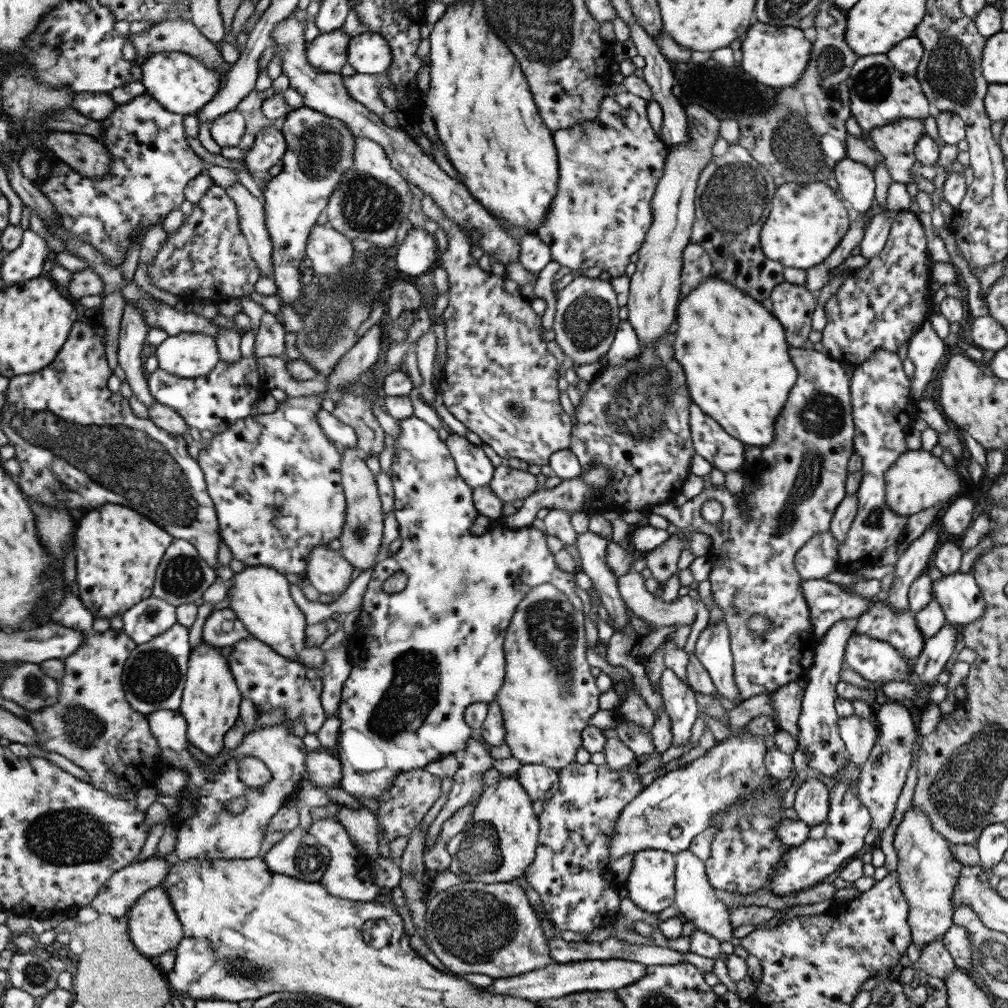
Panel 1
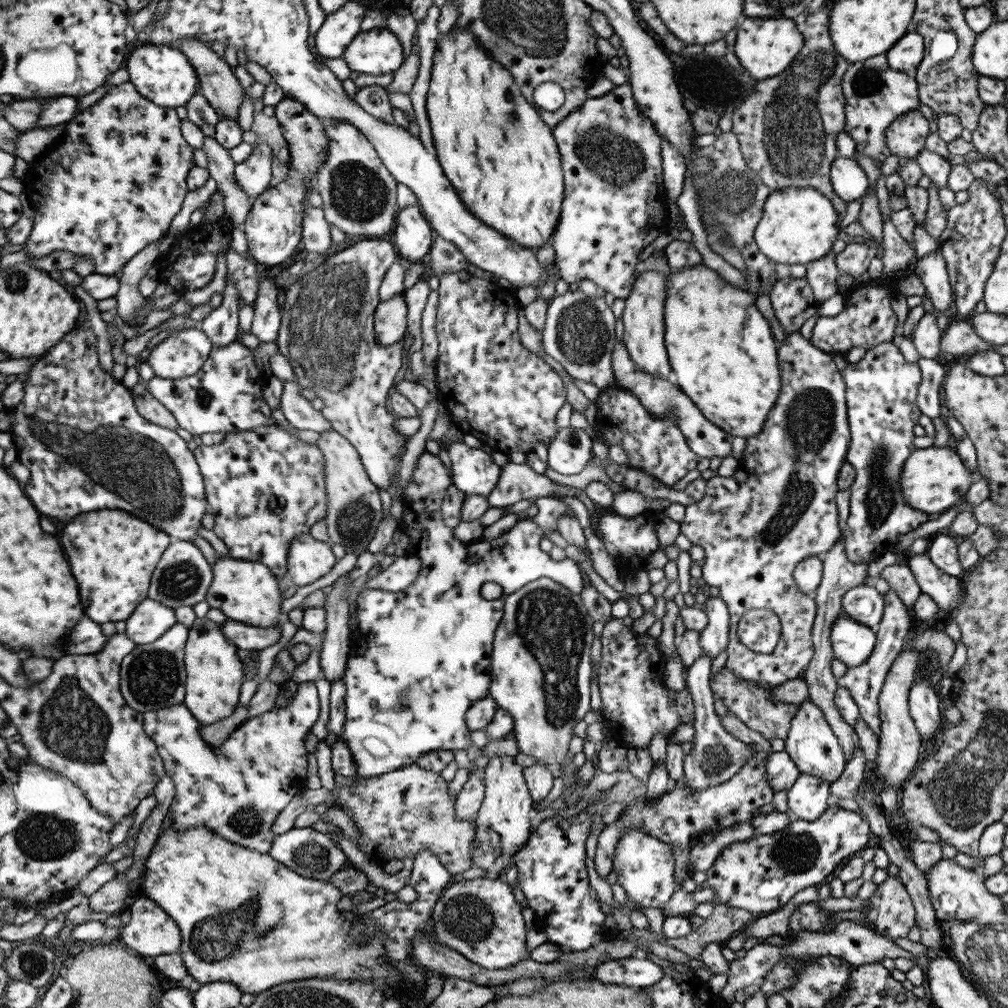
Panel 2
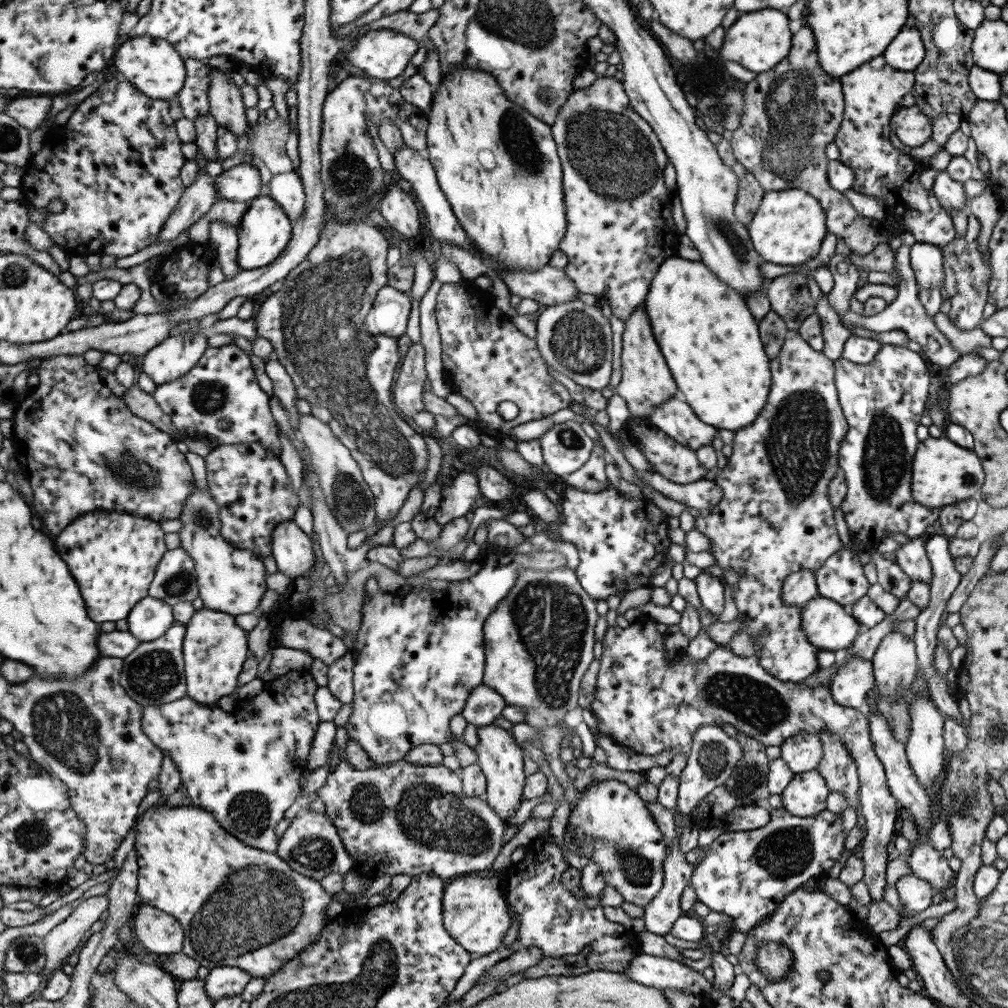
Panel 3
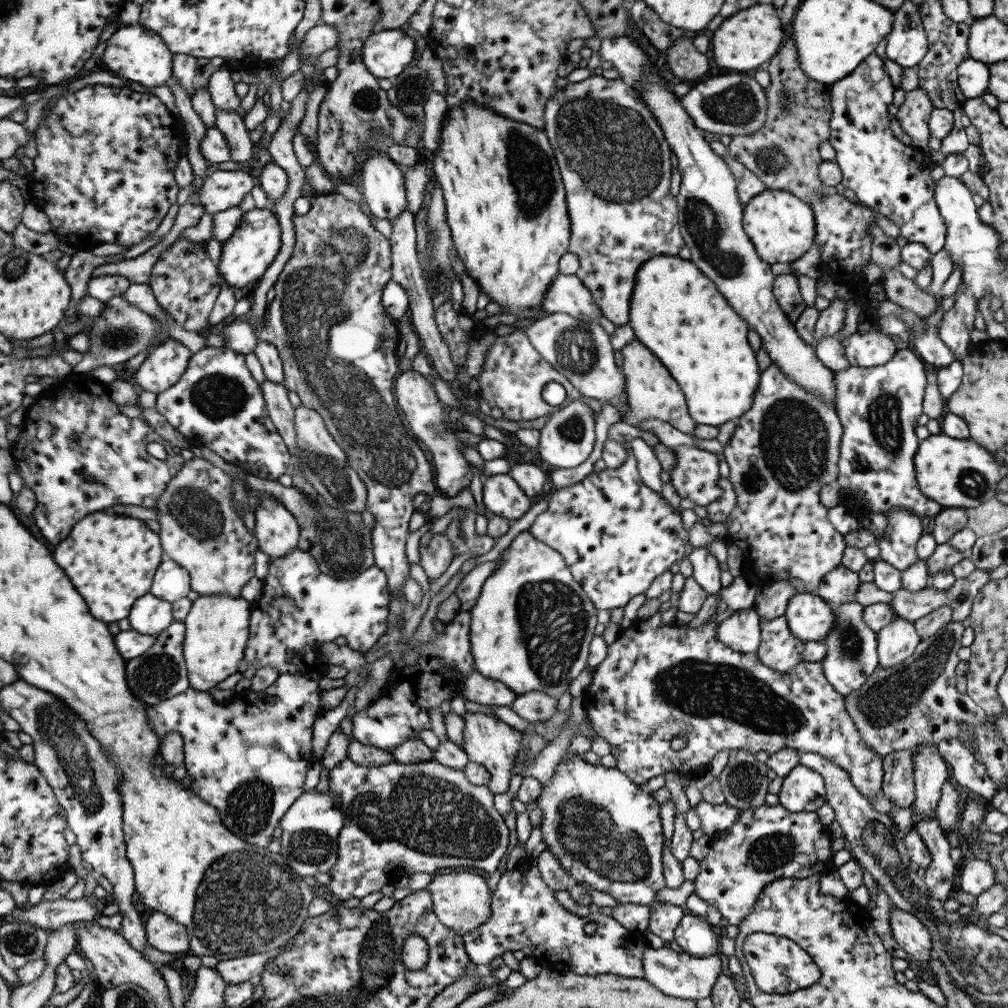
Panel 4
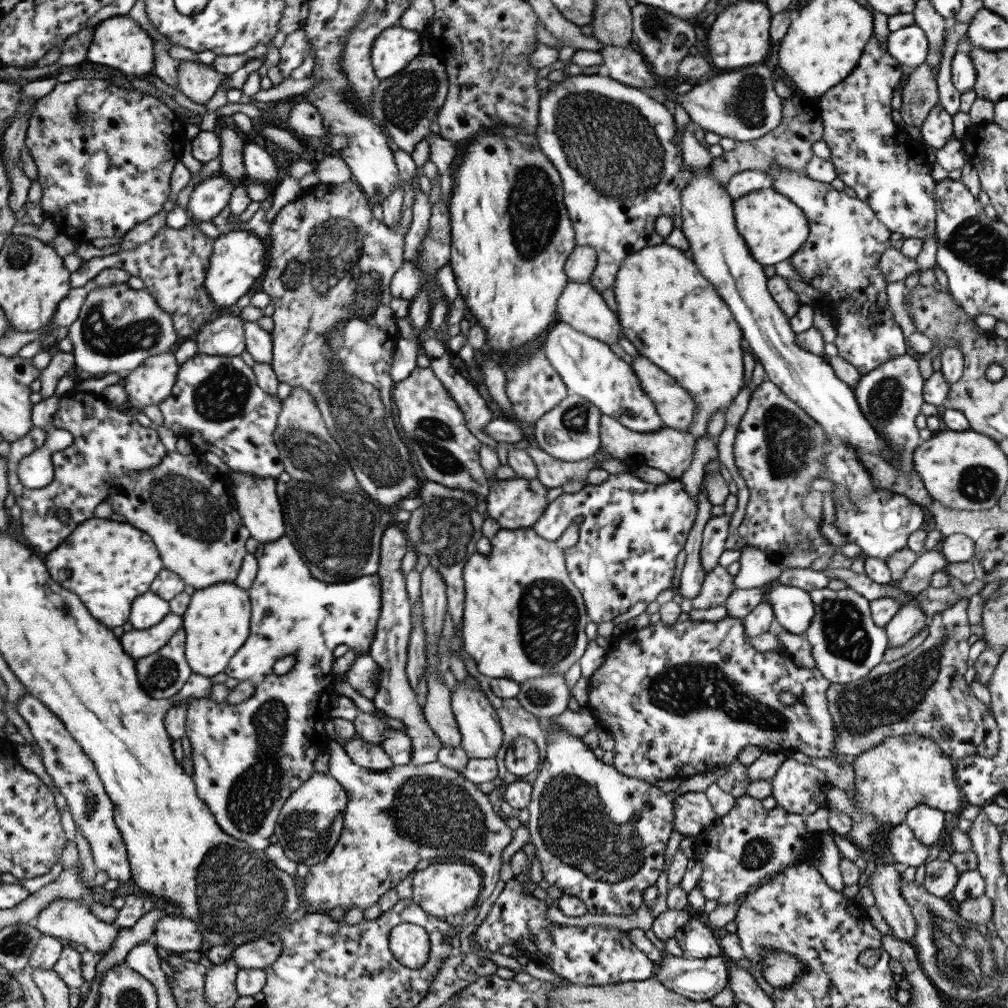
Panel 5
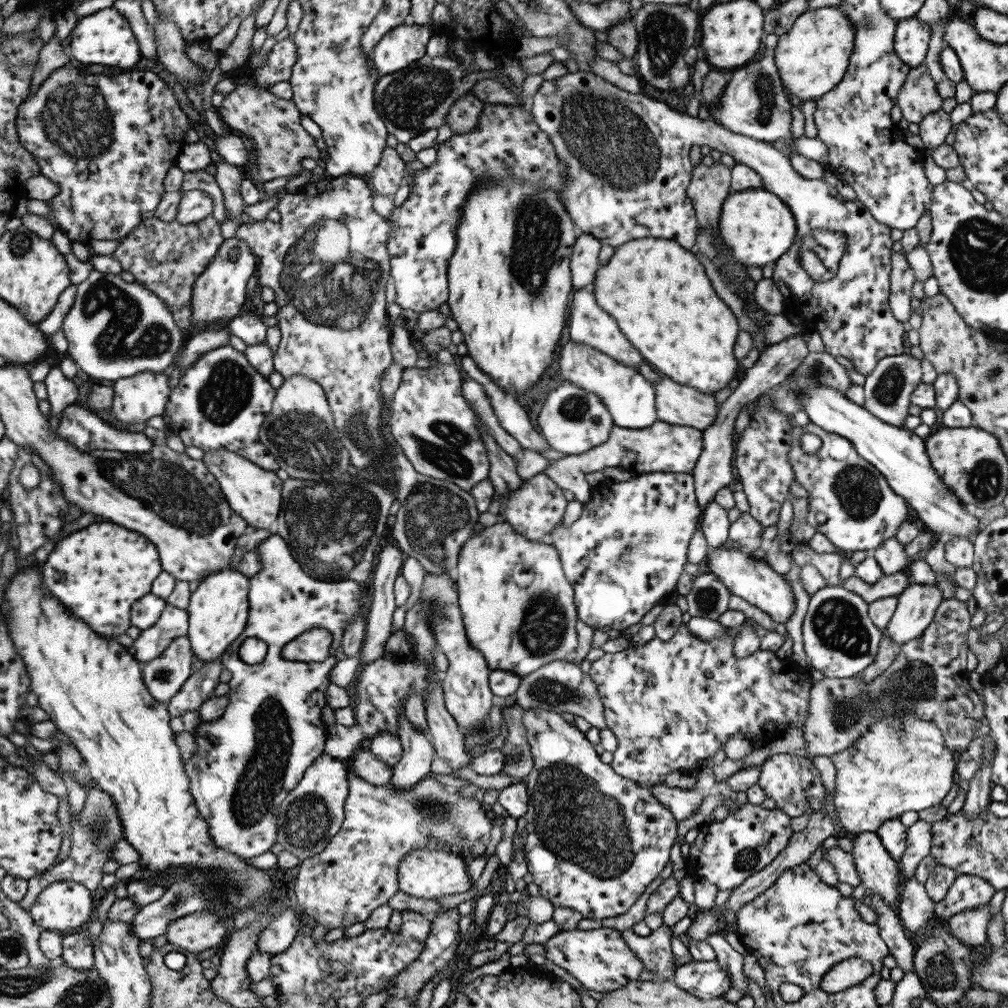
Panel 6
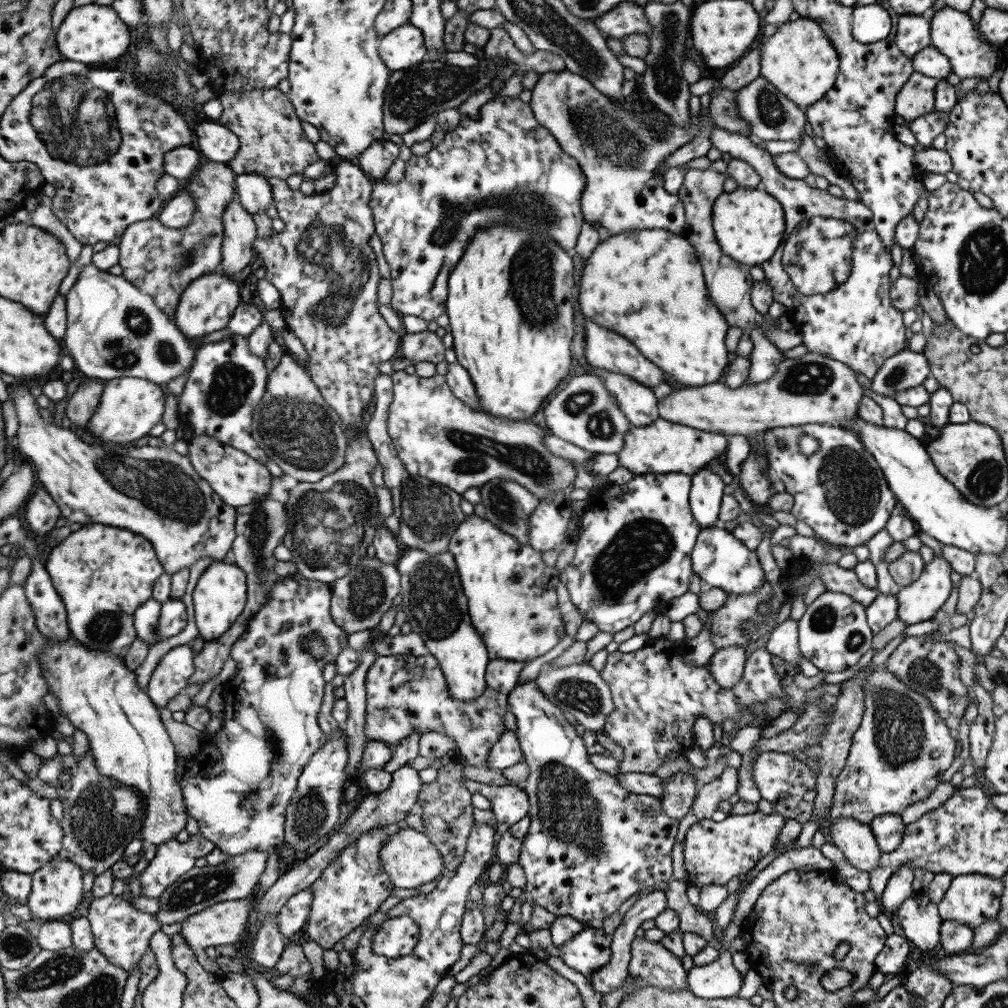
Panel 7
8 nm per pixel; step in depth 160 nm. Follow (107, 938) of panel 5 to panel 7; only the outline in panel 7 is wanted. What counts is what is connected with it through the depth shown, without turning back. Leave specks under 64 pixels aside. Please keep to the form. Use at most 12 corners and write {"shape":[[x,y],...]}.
{"shape":[[60,854],[32,874],[27,902],[40,923],[85,900],[84,870]]}

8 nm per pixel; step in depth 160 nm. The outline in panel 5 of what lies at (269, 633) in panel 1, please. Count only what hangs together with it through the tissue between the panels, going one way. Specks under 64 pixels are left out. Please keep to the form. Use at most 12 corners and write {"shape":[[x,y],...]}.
{"shape":[[165,451],[105,503],[187,586],[231,582],[250,537],[228,476]]}

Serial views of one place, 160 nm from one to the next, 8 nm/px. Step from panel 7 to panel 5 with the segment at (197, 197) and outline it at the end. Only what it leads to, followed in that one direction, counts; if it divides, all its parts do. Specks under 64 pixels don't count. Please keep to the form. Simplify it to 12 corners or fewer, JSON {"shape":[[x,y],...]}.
{"shape":[[191,222],[163,225],[130,250],[72,273],[104,268],[139,278],[176,334],[218,313],[203,286],[214,239]]}

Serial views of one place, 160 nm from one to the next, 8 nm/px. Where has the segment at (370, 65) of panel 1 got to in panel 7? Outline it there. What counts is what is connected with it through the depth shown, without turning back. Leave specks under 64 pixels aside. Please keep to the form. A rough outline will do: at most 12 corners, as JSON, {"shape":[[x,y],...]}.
{"shape":[[409,23],[380,38],[390,72],[426,56],[421,30]]}

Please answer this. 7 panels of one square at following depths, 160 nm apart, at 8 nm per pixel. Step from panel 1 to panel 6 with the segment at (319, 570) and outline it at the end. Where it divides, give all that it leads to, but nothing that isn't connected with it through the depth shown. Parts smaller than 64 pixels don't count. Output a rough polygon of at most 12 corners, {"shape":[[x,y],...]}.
{"shape":[[225,449],[202,463],[229,507],[268,532],[282,482]]}

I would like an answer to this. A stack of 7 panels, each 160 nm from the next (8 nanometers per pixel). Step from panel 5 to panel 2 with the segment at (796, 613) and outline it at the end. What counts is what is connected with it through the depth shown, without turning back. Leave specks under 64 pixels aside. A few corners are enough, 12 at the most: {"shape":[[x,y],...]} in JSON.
{"shape":[[842,614],[828,636],[834,658],[846,667],[867,659],[874,629]]}

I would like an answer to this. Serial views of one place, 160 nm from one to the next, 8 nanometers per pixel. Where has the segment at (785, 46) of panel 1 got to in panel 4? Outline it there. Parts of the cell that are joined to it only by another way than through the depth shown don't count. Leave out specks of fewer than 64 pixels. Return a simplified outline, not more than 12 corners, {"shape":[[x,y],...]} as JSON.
{"shape":[[768,2],[735,12],[711,34],[721,68],[755,72],[782,45]]}

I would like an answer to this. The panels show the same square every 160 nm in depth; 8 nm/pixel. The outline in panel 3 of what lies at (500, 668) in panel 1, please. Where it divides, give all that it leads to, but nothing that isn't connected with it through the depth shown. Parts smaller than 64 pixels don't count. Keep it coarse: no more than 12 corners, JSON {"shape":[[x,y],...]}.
{"shape":[[488,545],[440,590],[369,577],[343,728],[373,765],[450,742],[482,626],[521,569]]}

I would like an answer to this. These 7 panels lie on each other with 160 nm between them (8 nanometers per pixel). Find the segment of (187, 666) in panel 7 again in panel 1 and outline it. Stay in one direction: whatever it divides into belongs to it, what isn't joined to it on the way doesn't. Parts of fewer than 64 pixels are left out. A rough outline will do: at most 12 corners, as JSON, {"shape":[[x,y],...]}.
{"shape":[[175,623],[136,645],[124,694],[146,716],[178,709],[190,653]]}

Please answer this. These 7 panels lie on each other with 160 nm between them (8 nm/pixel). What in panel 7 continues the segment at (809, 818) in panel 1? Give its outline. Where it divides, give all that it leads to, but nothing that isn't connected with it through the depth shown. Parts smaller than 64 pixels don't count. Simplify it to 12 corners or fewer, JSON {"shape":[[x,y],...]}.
{"shape":[[789,753],[752,765],[760,798],[785,820],[812,816],[815,772]]}

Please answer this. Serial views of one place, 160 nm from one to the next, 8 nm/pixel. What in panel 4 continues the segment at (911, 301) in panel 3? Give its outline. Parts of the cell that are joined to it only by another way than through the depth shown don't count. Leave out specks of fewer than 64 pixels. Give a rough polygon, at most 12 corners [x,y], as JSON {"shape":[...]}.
{"shape":[[956,295],[942,296],[937,311],[918,316],[920,332],[910,328],[910,347],[928,367],[938,369],[954,361],[938,339],[943,313]]}

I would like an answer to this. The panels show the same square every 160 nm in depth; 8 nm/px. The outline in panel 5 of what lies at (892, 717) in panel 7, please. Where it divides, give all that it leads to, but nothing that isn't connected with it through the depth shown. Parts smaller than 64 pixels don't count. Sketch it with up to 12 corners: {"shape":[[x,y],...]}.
{"shape":[[893,733],[853,756],[860,812],[896,825],[961,806],[953,760]]}

